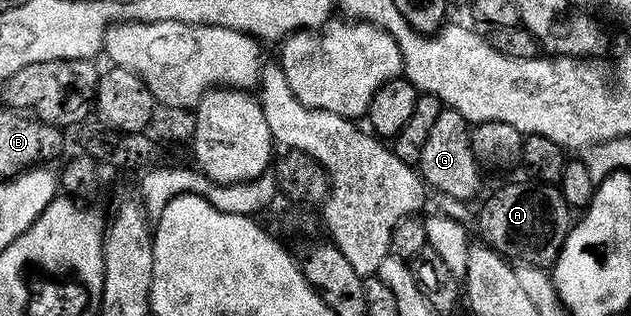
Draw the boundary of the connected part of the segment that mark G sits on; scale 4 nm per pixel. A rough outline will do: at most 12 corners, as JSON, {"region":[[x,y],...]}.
{"region":[[438,113],[418,164],[441,196],[472,201],[481,164],[468,119]]}

